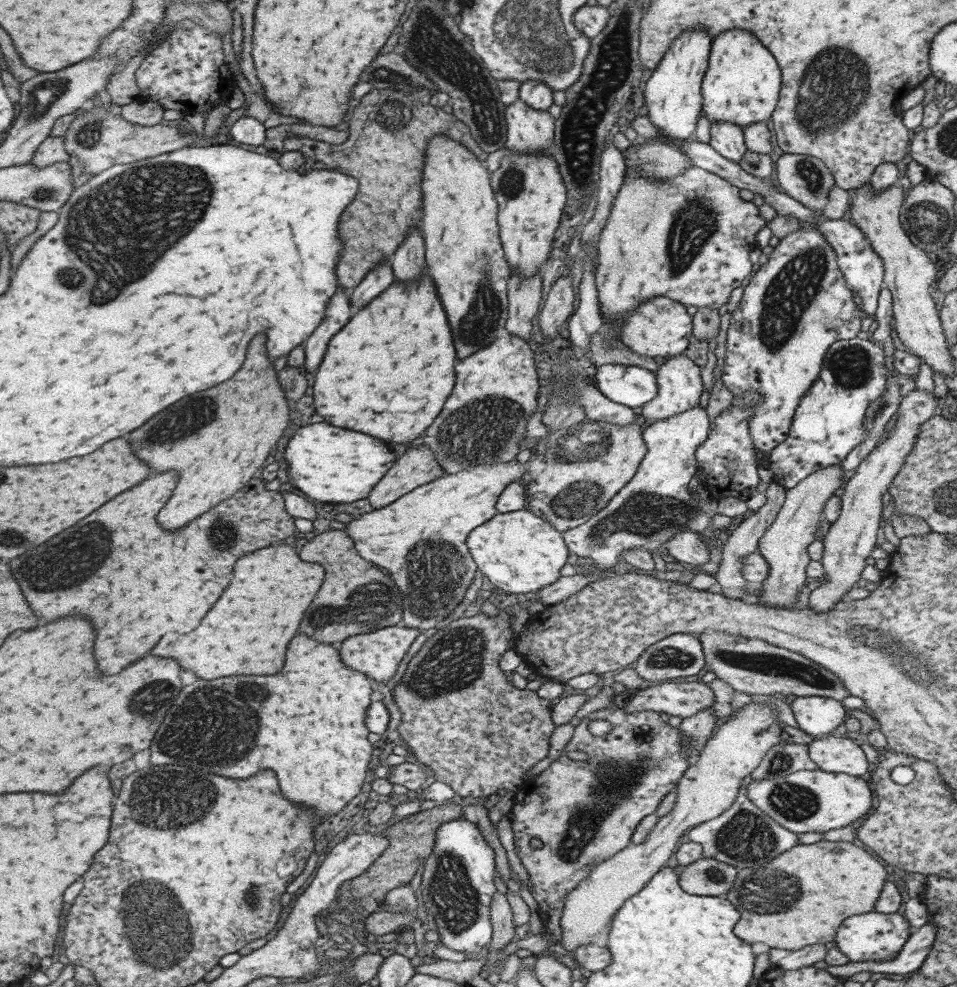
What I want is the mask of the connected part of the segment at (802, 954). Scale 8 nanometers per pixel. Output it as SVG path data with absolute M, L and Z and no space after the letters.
M811 944L796 951L771 948L767 952L769 966L780 970L797 970L822 960L826 950L823 944Z

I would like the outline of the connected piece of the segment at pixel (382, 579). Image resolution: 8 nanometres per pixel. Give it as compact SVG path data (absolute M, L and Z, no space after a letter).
M330 529L312 539L299 542L299 558L303 562L320 564L324 570L323 584L311 606L303 614L299 632L319 642L341 642L344 638L375 629L393 626L402 618L402 598L399 589L383 571L361 558L351 537L342 529Z

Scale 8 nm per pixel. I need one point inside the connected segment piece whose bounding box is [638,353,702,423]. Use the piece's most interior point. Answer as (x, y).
(678, 382)

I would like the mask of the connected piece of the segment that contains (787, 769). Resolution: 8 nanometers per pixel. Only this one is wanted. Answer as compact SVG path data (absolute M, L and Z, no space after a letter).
M785 742L773 745L751 771L751 779L777 779L793 774L796 770L815 770L818 766L808 757L803 744Z

